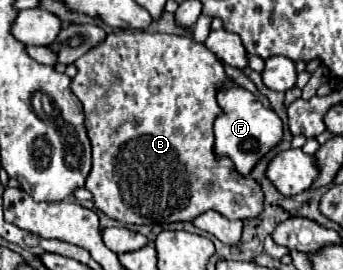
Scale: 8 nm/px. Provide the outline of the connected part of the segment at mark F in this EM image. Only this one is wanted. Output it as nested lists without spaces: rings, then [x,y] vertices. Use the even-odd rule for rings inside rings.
[[[239,85],[217,87],[217,103],[221,107],[221,115],[215,119],[215,157],[231,159],[235,171],[239,175],[247,175],[253,165],[283,137],[283,123],[277,113],[269,107],[263,107],[253,93]]]

